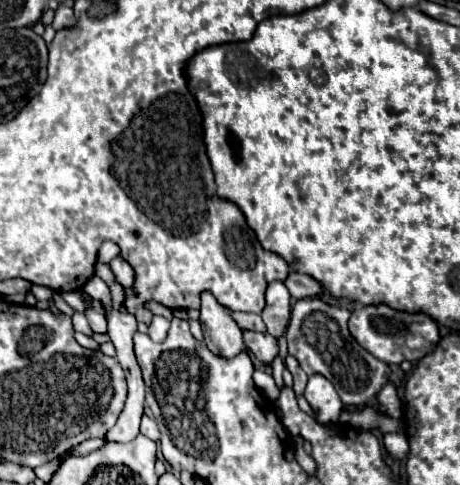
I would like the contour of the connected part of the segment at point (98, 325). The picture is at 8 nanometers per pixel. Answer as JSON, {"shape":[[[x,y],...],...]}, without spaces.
{"shape":[[[87,307],[87,309],[85,309],[85,317],[87,317],[87,321],[89,321],[89,325],[91,325],[91,329],[93,329],[95,333],[105,333],[105,331],[107,331],[105,315],[99,313],[97,309]]]}

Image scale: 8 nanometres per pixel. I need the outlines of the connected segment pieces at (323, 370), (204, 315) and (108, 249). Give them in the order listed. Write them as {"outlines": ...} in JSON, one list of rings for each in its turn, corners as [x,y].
{"outlines":[[[[317,297],[301,299],[293,305],[285,337],[289,343],[289,355],[293,355],[299,361],[301,369],[307,375],[319,373],[327,377],[335,385],[335,391],[339,393],[345,405],[361,407],[367,399],[375,397],[381,391],[391,371],[387,363],[375,359],[351,337],[347,329],[347,319],[349,319],[347,309],[333,307]]],[[[209,291],[201,293],[201,327],[205,343],[215,355],[235,357],[245,349],[243,329]]],[[[105,241],[99,249],[99,263],[109,263],[111,259],[115,259],[121,253],[121,249],[113,243],[113,241]]]]}

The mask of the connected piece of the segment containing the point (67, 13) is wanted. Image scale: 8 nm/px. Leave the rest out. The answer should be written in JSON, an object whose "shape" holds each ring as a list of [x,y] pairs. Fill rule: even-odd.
{"shape":[[[67,3],[59,5],[59,9],[57,9],[55,19],[53,19],[51,25],[53,25],[55,31],[61,31],[61,29],[69,29],[69,27],[73,27],[73,25],[75,25],[75,15],[73,15],[71,5],[67,5]]]}

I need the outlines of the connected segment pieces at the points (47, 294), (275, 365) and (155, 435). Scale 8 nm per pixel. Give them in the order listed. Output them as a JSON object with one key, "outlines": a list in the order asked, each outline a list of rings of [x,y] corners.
{"outlines":[[[[31,285],[31,293],[35,295],[37,301],[47,301],[47,303],[51,303],[53,295],[55,295],[55,291],[51,291],[49,287],[43,287],[43,285]]],[[[277,356],[274,359],[273,363],[271,364],[271,367],[272,367],[273,378],[277,386],[280,388],[280,390],[282,390],[285,387],[282,377],[285,365],[283,364],[282,359],[279,356]]],[[[143,417],[143,421],[141,421],[141,433],[145,435],[145,437],[149,437],[149,439],[153,439],[153,441],[159,441],[159,429],[157,429],[157,423],[155,423],[155,419],[151,419],[151,417]]]]}

